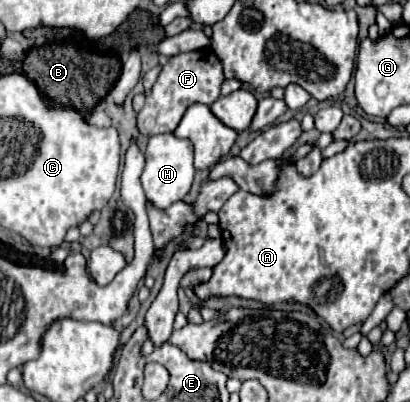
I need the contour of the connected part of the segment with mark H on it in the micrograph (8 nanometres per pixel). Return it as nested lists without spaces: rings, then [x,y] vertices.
[[[157,134],[149,138],[147,150],[145,150],[145,170],[141,176],[141,184],[147,198],[157,208],[167,208],[173,202],[183,200],[185,194],[191,190],[193,176],[195,176],[193,150],[187,138],[175,138],[175,134]]]

